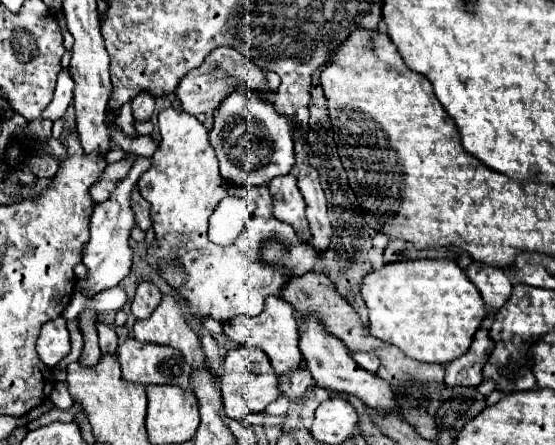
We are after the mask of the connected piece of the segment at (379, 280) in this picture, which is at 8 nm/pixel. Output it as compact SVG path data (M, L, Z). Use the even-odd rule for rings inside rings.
M445 258L385 264L363 278L361 294L369 308L369 334L401 348L409 358L415 358L419 362L445 364L463 356L469 350L475 332L481 328L481 322L487 316L485 302L481 302L481 294L477 294L473 282L465 278L465 272L457 266L455 260Z

